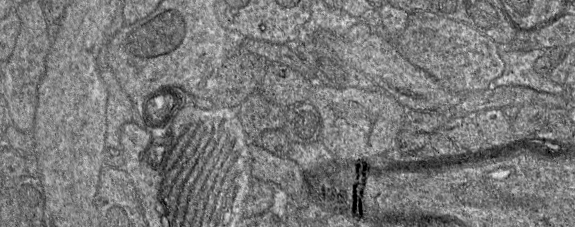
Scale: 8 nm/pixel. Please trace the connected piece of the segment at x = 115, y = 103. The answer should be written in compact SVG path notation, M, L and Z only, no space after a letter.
M104 42L97 57L100 76L108 90L105 148L120 149L120 130L125 123L133 121L133 102L120 86L108 64L107 45L108 42Z

